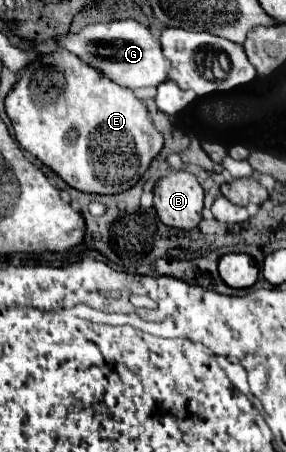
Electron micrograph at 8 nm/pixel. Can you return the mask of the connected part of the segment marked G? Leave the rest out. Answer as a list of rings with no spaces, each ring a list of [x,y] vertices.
[[[134,19],[88,25],[80,33],[62,35],[60,43],[64,45],[64,49],[76,53],[82,61],[100,69],[106,77],[114,79],[116,83],[122,83],[124,87],[158,87],[160,83],[168,81],[170,65],[162,55],[160,39],[148,27]]]

